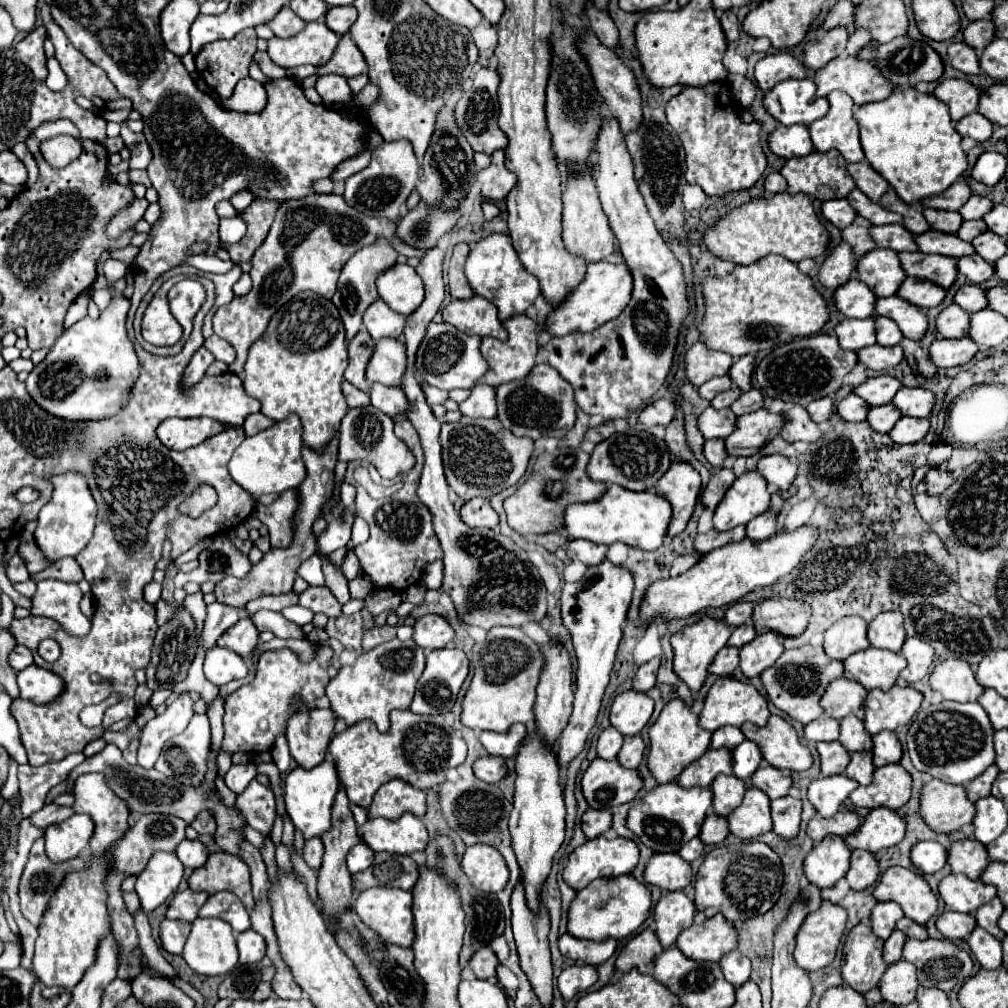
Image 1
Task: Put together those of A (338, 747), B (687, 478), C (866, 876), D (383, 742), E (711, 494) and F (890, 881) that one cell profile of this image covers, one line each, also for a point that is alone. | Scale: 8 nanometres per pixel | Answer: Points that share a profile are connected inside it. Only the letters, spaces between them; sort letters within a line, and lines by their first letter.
A D
B
C
E
F

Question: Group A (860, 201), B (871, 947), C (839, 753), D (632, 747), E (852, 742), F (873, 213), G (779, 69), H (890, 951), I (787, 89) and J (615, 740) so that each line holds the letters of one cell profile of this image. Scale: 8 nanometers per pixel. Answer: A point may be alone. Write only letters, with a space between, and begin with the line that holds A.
A F
B
C
D
E
G
H
I
J

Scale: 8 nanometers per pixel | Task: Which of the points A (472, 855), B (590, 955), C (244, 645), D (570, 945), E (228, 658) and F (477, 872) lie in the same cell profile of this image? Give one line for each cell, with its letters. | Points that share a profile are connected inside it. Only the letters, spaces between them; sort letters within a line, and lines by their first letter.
A F
B D
C
E

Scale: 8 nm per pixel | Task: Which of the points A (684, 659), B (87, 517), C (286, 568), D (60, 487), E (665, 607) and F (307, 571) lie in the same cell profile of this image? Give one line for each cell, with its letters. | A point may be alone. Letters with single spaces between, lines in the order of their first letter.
A
B D
C
E
F

